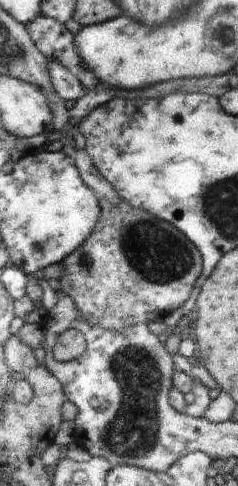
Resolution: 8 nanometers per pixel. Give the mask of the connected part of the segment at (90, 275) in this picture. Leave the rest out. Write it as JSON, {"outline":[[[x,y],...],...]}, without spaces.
{"outline":[[[101,199],[97,227],[93,228],[81,248],[72,251],[59,263],[63,270],[59,291],[74,299],[92,326],[112,332],[137,324],[147,326],[151,321],[163,320],[189,299],[201,275],[201,257],[195,244],[168,221],[143,208],[133,207],[127,200],[122,199],[114,205]]]}

